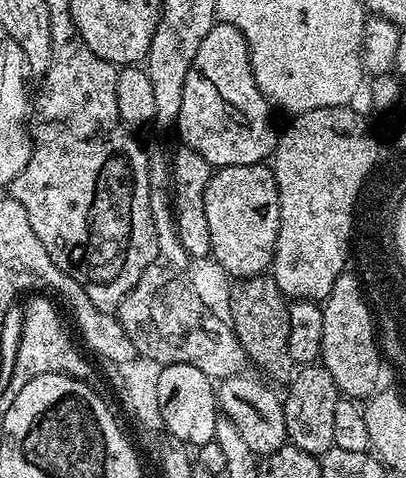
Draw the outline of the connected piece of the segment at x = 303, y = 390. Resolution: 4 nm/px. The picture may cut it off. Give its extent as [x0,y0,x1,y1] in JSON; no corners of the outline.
[283,363,342,455]

